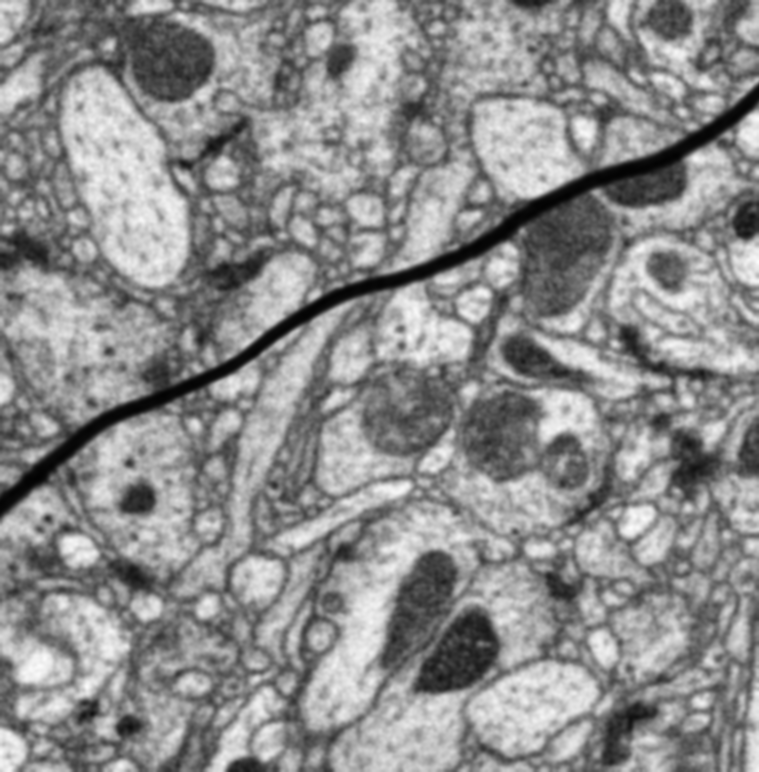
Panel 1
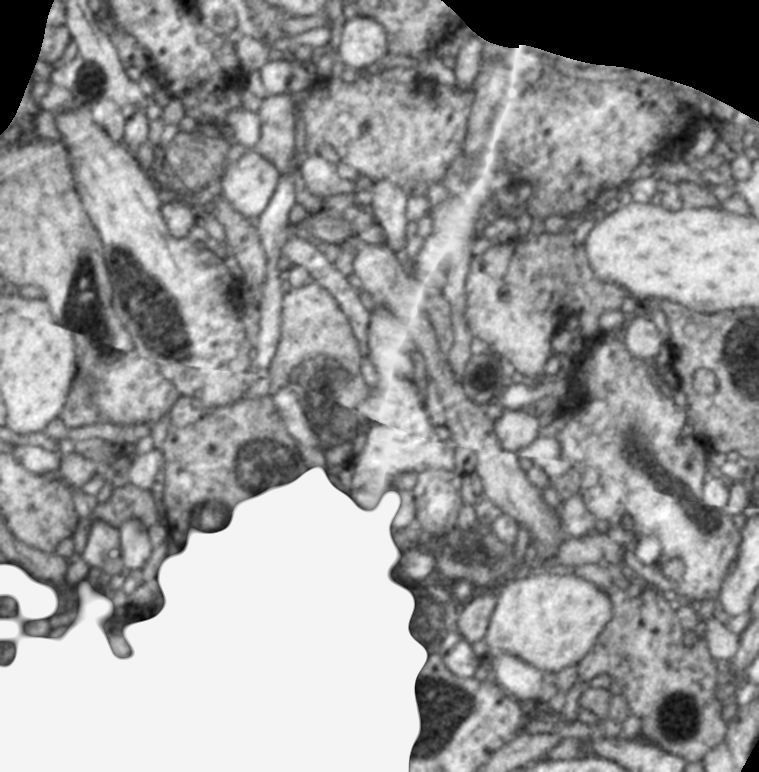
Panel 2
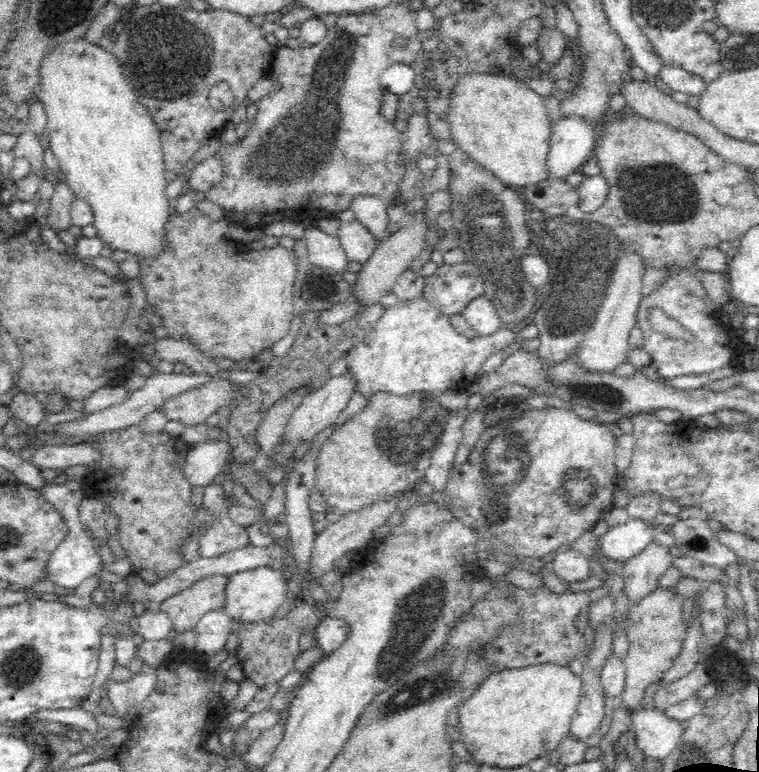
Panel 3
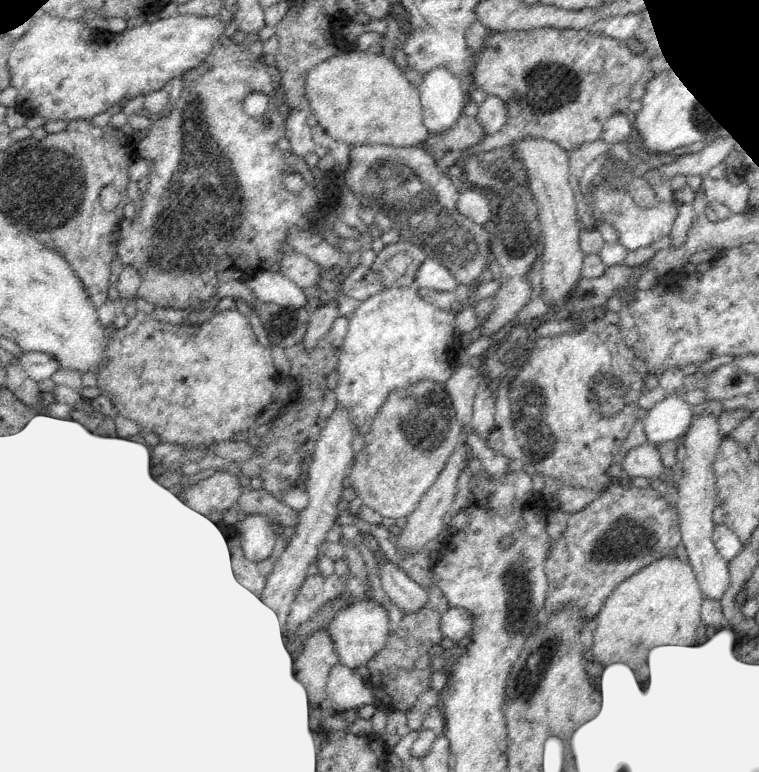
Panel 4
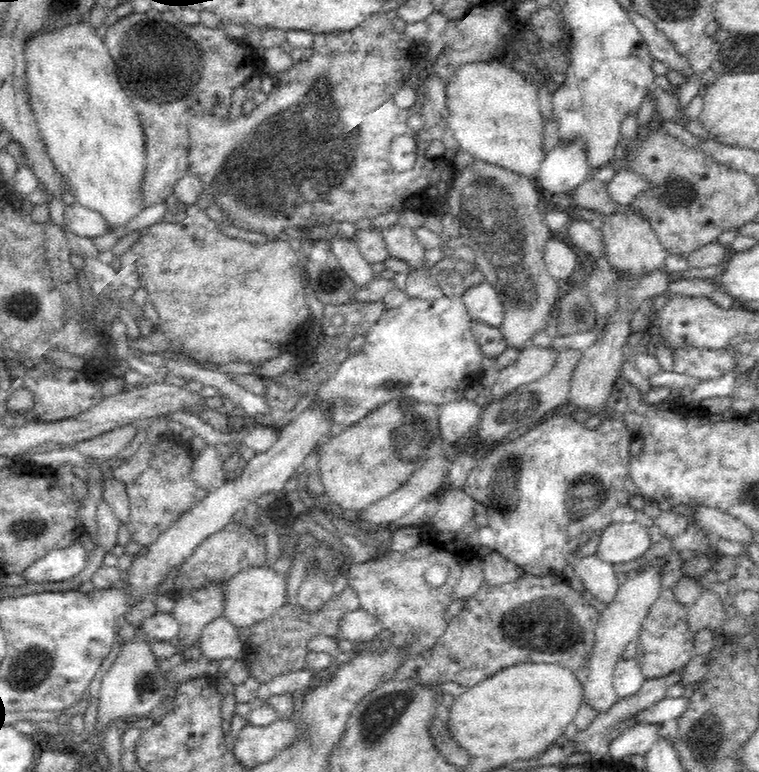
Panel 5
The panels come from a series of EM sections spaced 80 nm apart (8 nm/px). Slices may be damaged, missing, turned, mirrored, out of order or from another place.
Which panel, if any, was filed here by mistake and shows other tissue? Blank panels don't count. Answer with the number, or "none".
none

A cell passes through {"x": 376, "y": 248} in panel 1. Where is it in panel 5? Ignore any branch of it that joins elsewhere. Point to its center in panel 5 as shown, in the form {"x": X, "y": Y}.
{"x": 370, "y": 243}

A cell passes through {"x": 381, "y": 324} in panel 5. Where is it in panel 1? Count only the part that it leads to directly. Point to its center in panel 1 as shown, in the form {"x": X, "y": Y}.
{"x": 410, "y": 329}

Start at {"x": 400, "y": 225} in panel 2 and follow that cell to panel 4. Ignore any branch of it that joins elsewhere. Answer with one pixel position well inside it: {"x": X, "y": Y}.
{"x": 257, "y": 540}

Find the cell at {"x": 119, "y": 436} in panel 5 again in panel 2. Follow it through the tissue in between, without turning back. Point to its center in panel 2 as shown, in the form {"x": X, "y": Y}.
{"x": 466, "y": 67}

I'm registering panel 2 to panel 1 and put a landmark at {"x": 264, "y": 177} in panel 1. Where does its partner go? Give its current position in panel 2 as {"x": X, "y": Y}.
{"x": 624, "y": 381}

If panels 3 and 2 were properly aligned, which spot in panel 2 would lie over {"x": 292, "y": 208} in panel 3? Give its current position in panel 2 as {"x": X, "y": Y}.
{"x": 571, "y": 390}

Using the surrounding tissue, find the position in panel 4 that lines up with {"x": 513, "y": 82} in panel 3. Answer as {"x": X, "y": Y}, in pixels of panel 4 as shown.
{"x": 362, "y": 55}

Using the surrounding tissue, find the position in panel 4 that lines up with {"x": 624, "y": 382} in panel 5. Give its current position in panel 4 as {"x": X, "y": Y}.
{"x": 592, "y": 281}

